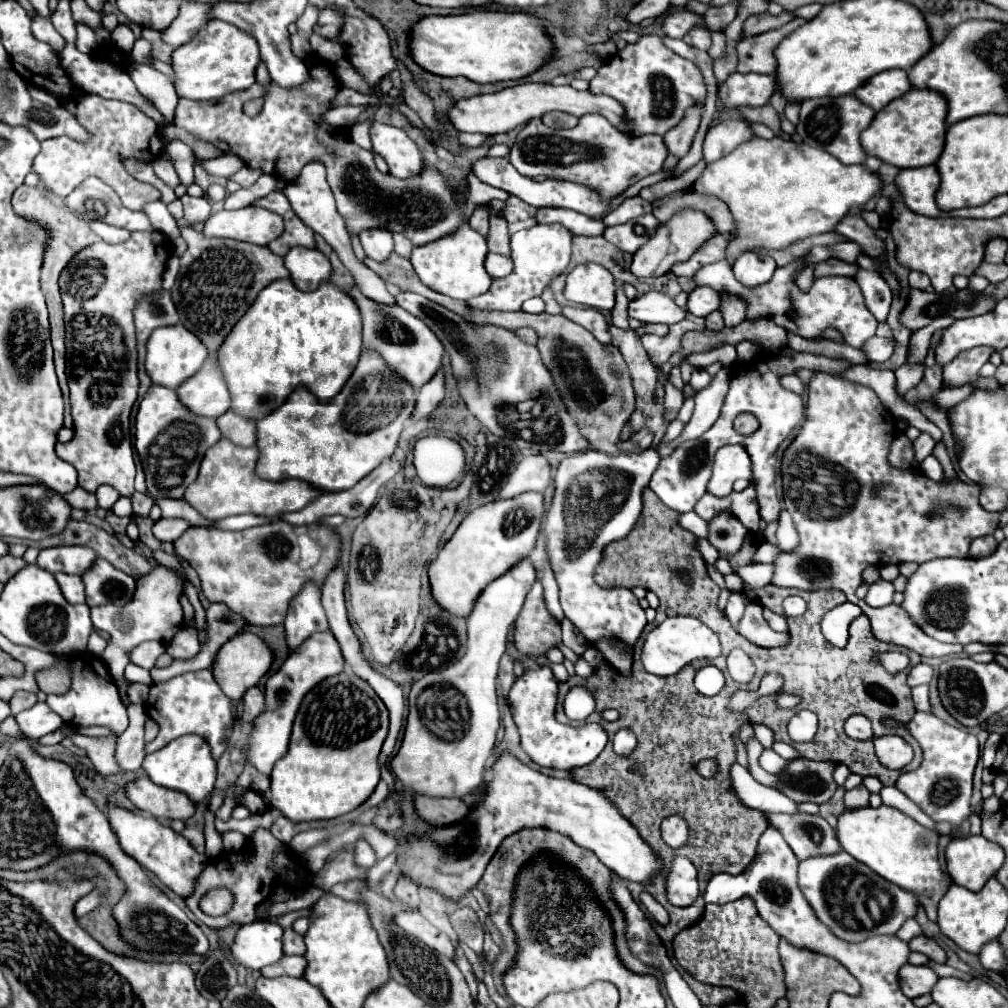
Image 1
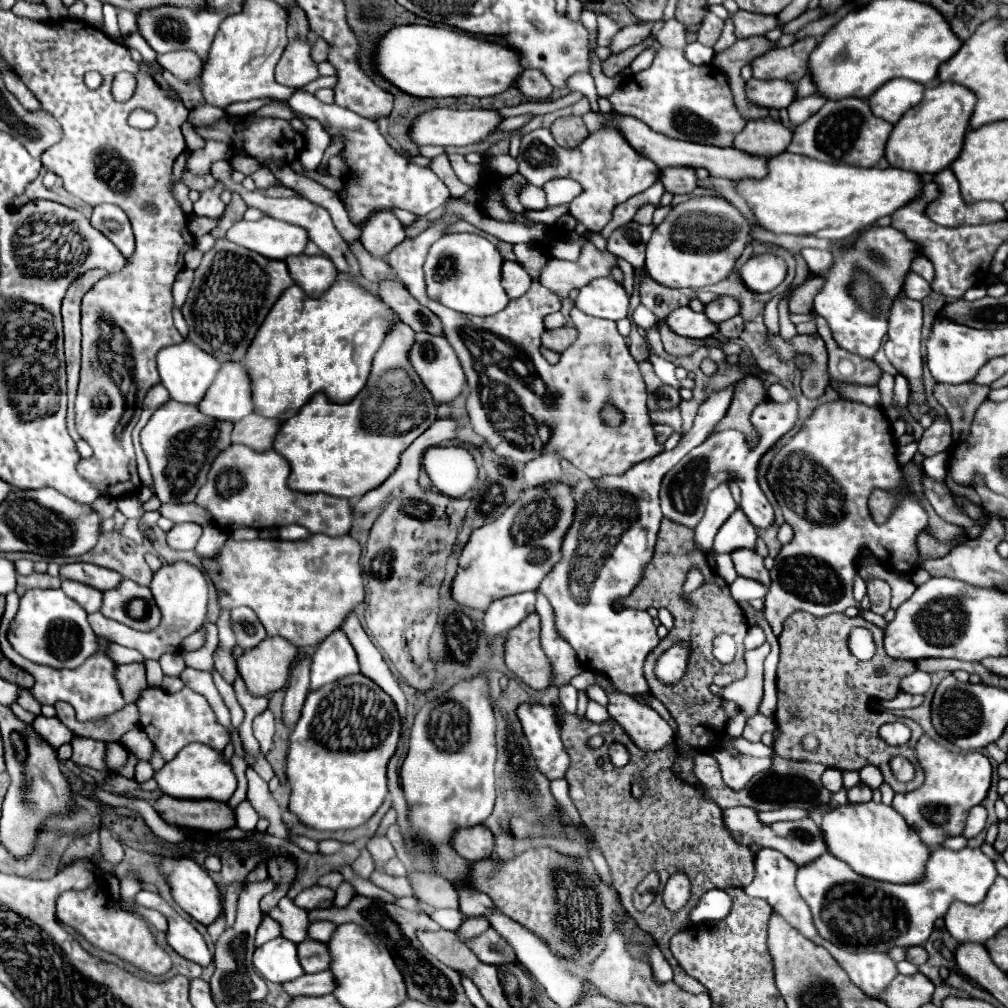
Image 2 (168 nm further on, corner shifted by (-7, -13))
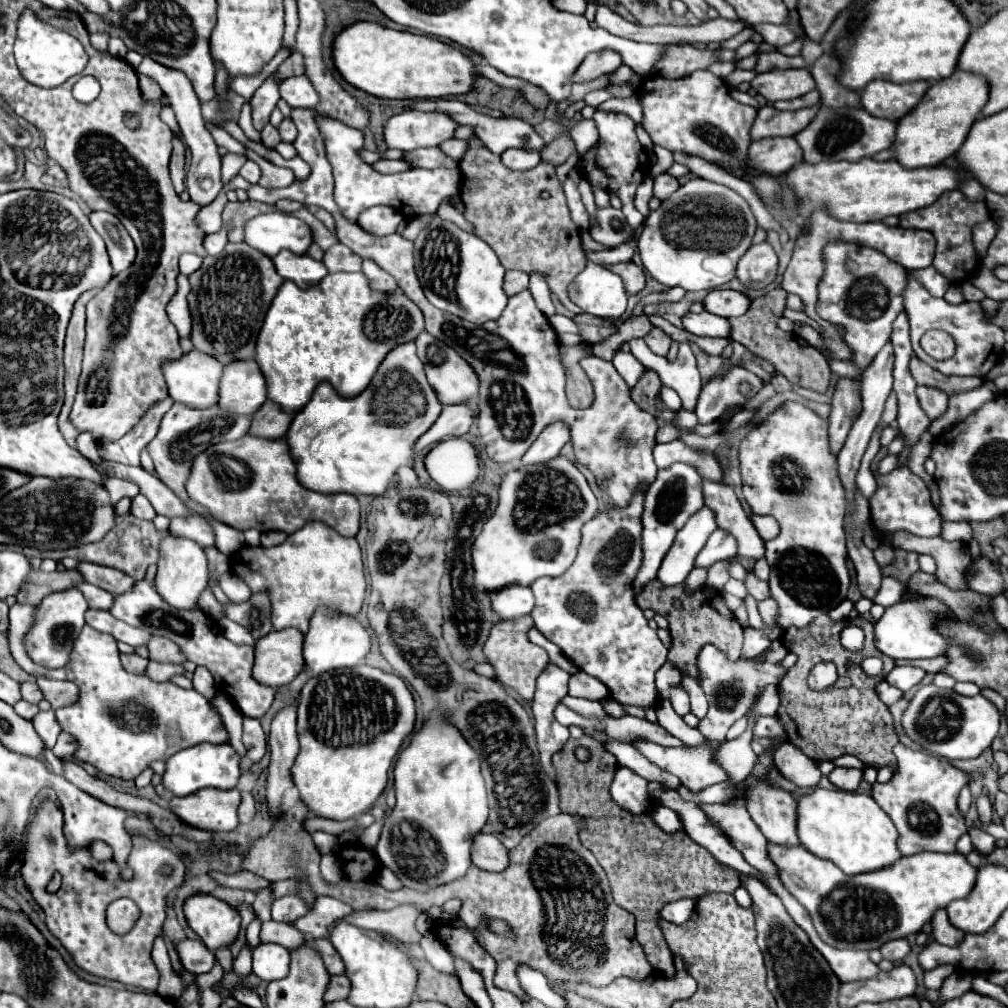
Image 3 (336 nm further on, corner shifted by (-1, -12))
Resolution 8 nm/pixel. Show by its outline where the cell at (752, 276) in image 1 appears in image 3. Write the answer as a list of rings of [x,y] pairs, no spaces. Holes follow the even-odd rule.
[[[768,243],[752,245],[746,255],[738,261],[736,277],[742,285],[762,289],[774,283],[778,271],[778,257]]]

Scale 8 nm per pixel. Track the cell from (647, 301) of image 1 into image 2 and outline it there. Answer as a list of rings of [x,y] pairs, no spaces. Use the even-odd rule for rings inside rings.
[[[678,308],[666,318],[666,322],[676,334],[698,338],[698,340],[708,338],[718,332],[718,324],[712,324],[712,320],[708,320],[706,314],[698,314],[690,308]]]

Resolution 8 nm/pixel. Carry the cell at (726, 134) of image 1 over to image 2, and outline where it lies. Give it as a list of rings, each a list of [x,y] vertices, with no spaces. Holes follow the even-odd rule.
[[[750,120],[746,128],[736,136],[734,148],[754,156],[778,156],[792,140],[792,130],[780,120]]]

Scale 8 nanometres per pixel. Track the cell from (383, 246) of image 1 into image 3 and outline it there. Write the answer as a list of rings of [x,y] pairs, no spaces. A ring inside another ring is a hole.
[[[370,207],[362,211],[362,215],[358,217],[358,225],[370,235],[384,237],[396,233],[396,227],[402,219],[404,217],[398,215],[398,211],[394,211],[392,207]]]

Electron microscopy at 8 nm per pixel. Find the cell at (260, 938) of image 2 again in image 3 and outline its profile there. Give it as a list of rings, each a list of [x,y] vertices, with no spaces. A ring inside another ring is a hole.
[[[244,943],[238,957],[234,959],[234,971],[238,975],[242,975],[242,979],[252,971],[252,947],[250,947],[250,943]]]

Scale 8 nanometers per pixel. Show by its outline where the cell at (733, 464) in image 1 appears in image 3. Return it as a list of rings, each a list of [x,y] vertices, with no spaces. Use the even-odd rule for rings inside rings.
[[[702,507],[698,513],[694,513],[688,523],[678,531],[674,545],[666,553],[658,571],[658,579],[664,585],[678,585],[686,581],[698,553],[702,551],[706,539],[716,527],[718,525],[714,519],[714,511],[710,507]]]

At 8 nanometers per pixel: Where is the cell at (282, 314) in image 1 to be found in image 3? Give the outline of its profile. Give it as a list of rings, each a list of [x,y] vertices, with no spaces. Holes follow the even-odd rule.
[[[328,273],[326,279],[312,289],[300,289],[294,281],[284,281],[258,333],[254,361],[266,379],[268,399],[278,403],[284,411],[296,413],[310,401],[312,391],[322,381],[328,381],[342,397],[358,395],[366,389],[386,353],[400,343],[414,341],[422,329],[422,311],[418,311],[402,291],[398,291],[398,295],[372,291],[362,273]]]

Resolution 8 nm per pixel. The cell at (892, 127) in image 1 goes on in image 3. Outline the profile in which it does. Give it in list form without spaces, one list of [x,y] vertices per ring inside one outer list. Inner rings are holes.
[[[954,71],[950,77],[930,85],[914,111],[910,111],[910,115],[904,115],[896,125],[896,139],[892,145],[894,159],[902,167],[916,169],[934,167],[952,157],[962,147],[972,123],[976,121],[978,111],[984,107],[986,95],[986,81],[980,75],[966,71]]]

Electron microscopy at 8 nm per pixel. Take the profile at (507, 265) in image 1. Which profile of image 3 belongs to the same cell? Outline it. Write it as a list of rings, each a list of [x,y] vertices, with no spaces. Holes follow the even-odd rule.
[[[506,271],[504,275],[504,293],[508,297],[528,289],[528,275],[524,271]]]

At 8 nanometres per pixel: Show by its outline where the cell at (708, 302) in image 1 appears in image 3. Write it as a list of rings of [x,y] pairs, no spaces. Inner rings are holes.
[[[714,289],[704,299],[704,309],[708,313],[746,313],[750,299],[740,291],[730,289]]]

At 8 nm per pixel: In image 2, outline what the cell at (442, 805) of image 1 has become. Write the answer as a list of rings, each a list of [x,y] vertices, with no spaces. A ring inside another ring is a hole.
[[[486,826],[460,828],[454,834],[454,848],[468,862],[490,858],[494,850],[494,834]]]

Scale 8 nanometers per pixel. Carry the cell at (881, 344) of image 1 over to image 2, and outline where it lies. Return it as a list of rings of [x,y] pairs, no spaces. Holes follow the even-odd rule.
[[[816,316],[816,324],[818,324],[818,334],[822,336],[822,340],[826,342],[826,348],[828,348],[828,372],[834,382],[862,384],[862,386],[872,386],[878,382],[882,370],[878,368],[878,364],[874,360],[860,358],[856,354],[846,352],[844,348],[840,348],[834,342],[830,328],[822,316]]]

